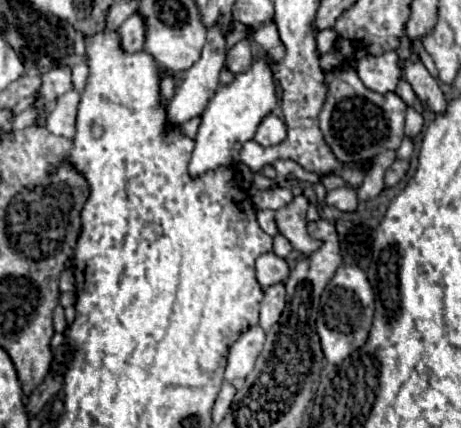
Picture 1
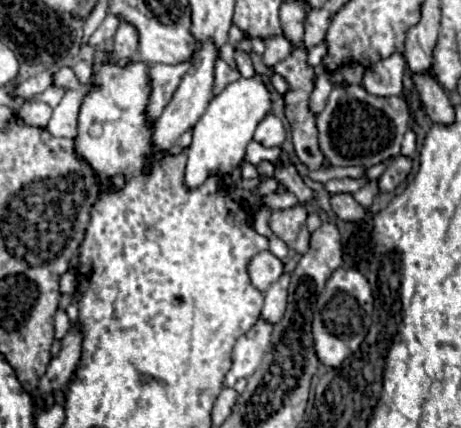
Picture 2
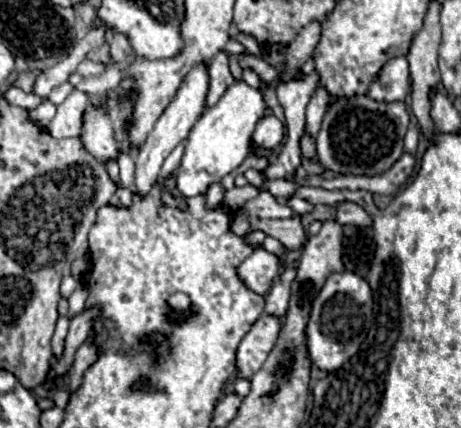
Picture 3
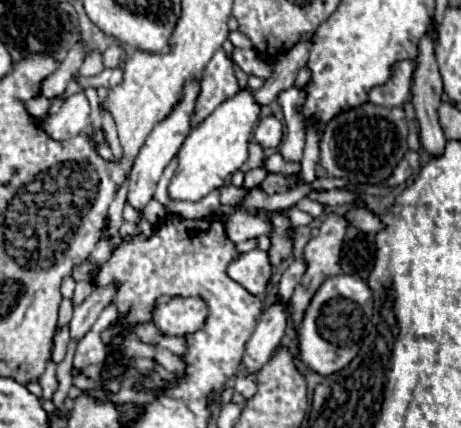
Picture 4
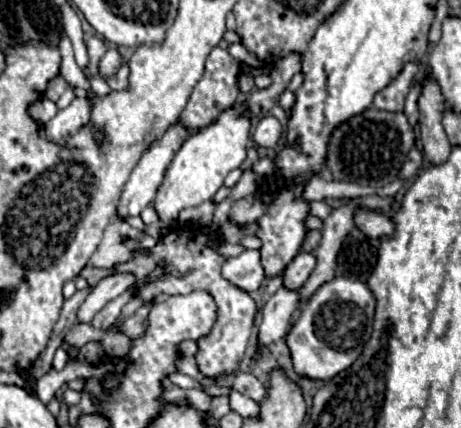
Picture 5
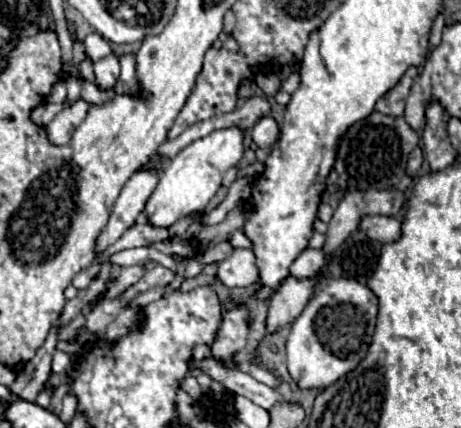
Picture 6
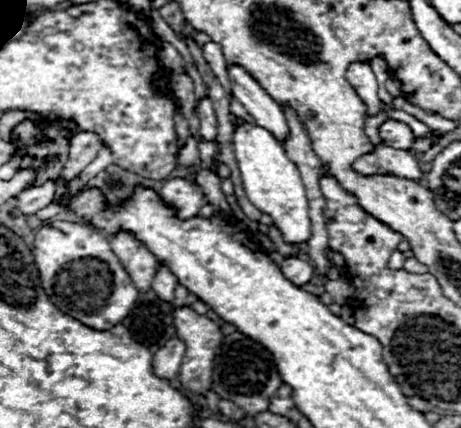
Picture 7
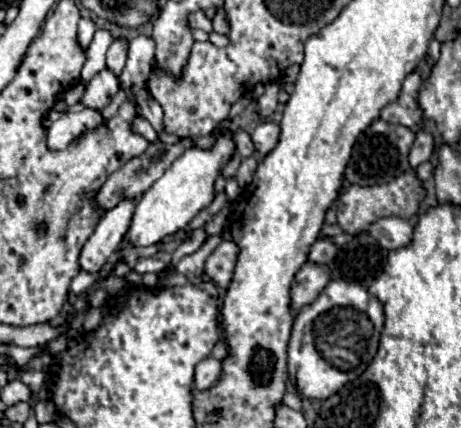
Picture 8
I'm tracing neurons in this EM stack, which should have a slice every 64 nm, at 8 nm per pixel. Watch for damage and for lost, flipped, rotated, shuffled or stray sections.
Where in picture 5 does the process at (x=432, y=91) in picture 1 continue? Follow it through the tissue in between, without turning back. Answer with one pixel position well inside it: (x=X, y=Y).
(x=460, y=132)

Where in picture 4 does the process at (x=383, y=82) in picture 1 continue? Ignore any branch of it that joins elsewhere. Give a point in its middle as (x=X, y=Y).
(x=396, y=94)

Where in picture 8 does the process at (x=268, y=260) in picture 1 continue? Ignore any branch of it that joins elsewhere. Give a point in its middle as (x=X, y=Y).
(x=220, y=266)

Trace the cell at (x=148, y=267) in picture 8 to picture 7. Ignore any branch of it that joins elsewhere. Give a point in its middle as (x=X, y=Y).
(x=205, y=112)

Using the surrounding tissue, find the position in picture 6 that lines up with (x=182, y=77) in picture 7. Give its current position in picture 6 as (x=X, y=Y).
(x=114, y=301)

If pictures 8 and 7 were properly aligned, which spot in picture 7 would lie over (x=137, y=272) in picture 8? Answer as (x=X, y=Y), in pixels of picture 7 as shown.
(x=203, y=107)

